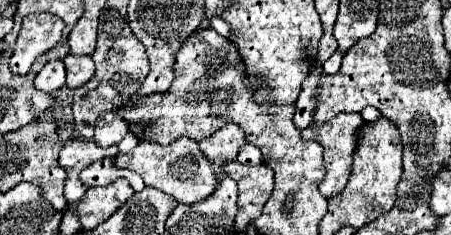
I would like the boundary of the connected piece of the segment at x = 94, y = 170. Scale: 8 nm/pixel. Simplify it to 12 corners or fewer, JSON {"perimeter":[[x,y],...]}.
{"perimeter":[[114,157],[88,165],[80,179],[88,187],[110,185],[118,177],[130,181],[134,191],[144,187],[134,171],[118,169]]}

